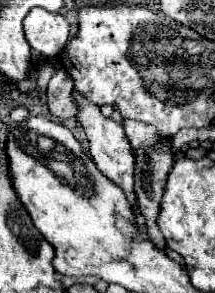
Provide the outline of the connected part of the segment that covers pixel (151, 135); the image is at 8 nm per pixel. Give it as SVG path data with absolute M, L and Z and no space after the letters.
M124 120L122 126L124 126L124 132L126 132L126 136L128 136L128 140L130 140L134 152L136 152L138 148L142 148L142 146L150 146L150 144L156 144L156 142L164 142L164 140L158 136L158 132L156 132L152 126L144 124L144 122Z

